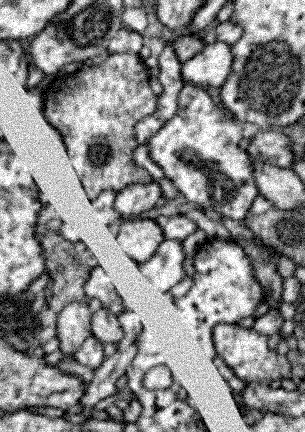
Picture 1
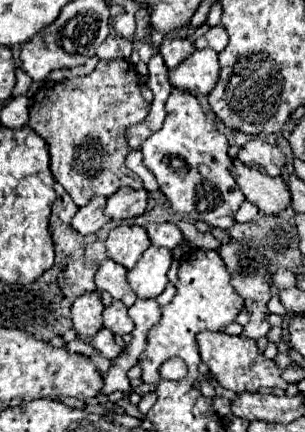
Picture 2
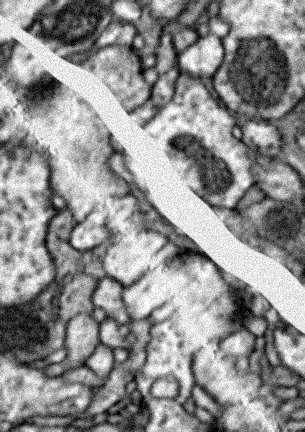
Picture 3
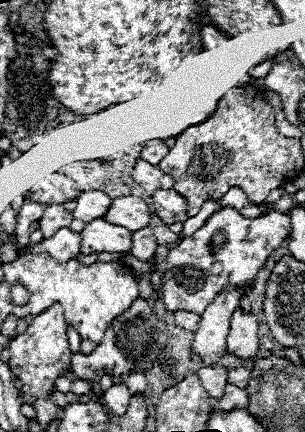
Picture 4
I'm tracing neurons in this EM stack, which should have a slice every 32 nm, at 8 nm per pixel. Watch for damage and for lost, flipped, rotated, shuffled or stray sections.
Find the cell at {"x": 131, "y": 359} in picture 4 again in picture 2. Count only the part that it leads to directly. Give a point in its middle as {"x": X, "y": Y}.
{"x": 250, "y": 271}

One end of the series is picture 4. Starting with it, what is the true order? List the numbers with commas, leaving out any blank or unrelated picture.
4, 2, 1, 3

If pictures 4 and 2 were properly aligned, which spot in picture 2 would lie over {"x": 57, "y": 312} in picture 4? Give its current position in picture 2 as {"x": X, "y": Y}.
{"x": 204, "y": 336}

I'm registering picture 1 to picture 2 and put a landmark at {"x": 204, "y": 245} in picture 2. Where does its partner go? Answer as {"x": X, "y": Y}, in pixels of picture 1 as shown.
{"x": 220, "y": 236}

